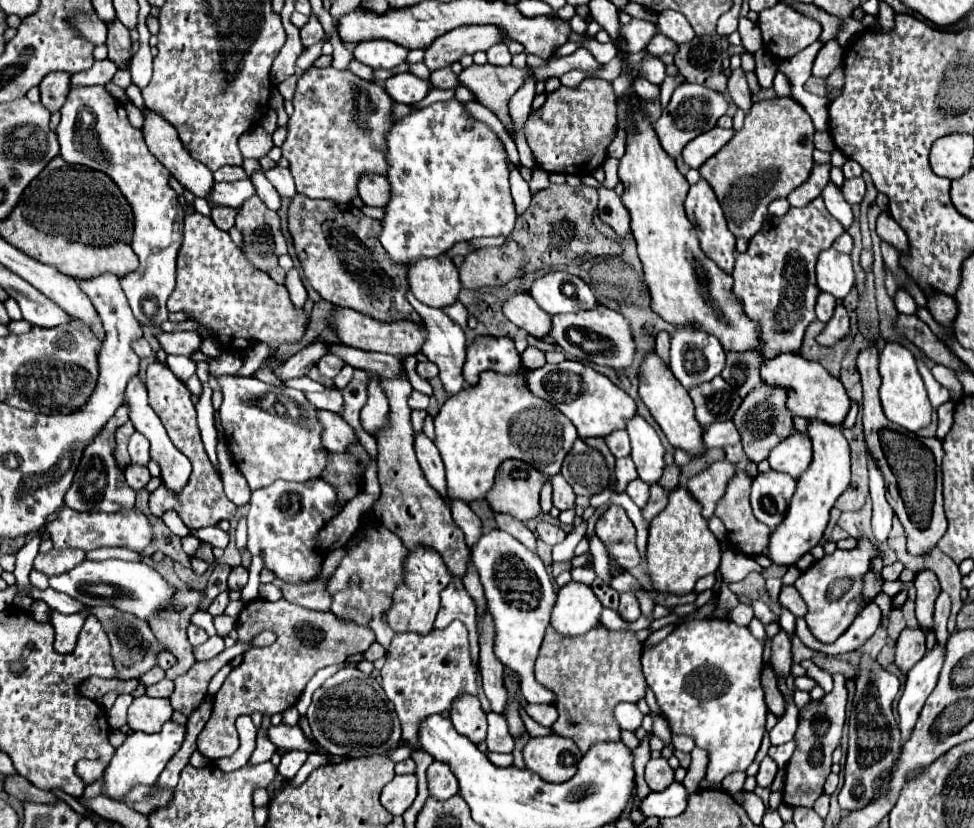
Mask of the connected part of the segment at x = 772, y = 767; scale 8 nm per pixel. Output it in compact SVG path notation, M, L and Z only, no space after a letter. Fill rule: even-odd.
M769 756L761 762L761 768L759 768L759 772L757 772L757 784L759 786L771 786L771 782L773 782L773 778L775 778L775 774L777 774L777 764L775 764L775 760L771 760Z

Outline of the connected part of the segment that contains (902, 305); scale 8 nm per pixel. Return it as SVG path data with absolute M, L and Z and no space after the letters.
M897 290L897 296L895 296L895 306L901 314L917 314L917 304L915 300L911 298L909 292L903 292L903 290Z

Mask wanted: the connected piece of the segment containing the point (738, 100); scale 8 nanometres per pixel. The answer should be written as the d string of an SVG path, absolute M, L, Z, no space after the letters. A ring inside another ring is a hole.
M741 68L733 70L729 82L727 82L727 90L733 98L733 102L747 114L749 108L751 108L751 92L749 92L749 84L747 84L747 78L745 78L745 72Z

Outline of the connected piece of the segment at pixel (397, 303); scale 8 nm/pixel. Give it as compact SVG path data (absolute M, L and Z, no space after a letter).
M297 194L289 206L289 232L305 276L323 300L341 308L359 310L379 322L421 322L411 310L411 304L403 298L407 270L395 270L395 266L387 262L383 246L379 246L379 220L367 218L359 208L349 204L311 200Z

